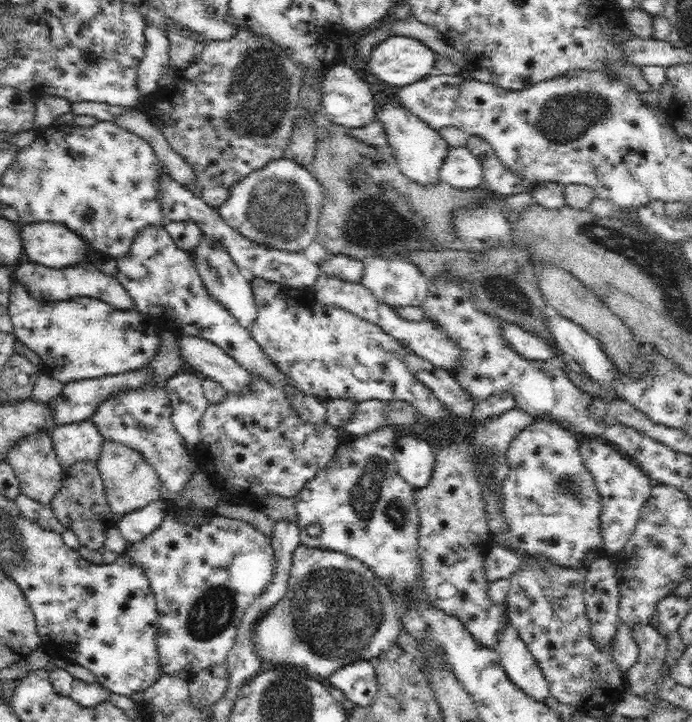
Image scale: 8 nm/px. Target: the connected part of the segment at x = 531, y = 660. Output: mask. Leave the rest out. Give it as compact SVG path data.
M510 621L499 632L493 649L499 654L502 666L514 685L520 687L524 693L536 701L543 702L550 695L549 682L545 679L534 655L526 648L526 643L518 635L518 631L510 625Z

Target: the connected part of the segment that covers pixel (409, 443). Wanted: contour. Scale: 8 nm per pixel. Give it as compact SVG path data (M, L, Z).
M400 434L393 446L398 475L414 489L427 486L435 468L435 450L428 440Z

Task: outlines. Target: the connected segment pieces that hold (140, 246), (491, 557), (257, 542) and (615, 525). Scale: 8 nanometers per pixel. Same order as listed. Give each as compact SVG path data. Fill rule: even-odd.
M147 226L134 239L128 254L124 255L116 259L118 272L115 276L134 299L136 309L155 317L164 316L164 320L170 322L170 330L174 334L202 337L213 342L236 359L250 374L260 375L266 381L272 381L274 385L284 383L286 397L290 397L290 405L294 405L294 409L304 421L314 425L328 423L327 400L318 396L306 396L291 385L290 379L281 373L278 366L252 338L250 329L240 326L236 317L205 289L192 253L178 247L164 226Z
M492 545L485 554L485 577L488 582L500 578L509 578L522 565L523 558L512 552L510 548L500 545Z
M172 505L162 525L157 530L154 530L153 534L146 536L140 542L128 544L124 553L134 563L142 567L142 571L146 573L146 577L150 581L150 588L154 594L158 609L156 651L158 651L158 660L160 661L162 672L170 676L189 680L193 679L201 670L209 669L210 667L226 662L230 649L235 643L237 630L244 613L254 604L254 600L262 595L264 588L272 580L276 564L271 538L266 537L260 530L251 526L248 522L244 522L244 520L232 520L232 518L218 515L214 509L182 508L175 505Z
M578 436L578 439L584 466L594 477L596 489L602 498L604 510L601 515L600 533L602 533L602 541L604 541L603 549L608 554L618 552L626 546L634 534L642 508L651 494L651 480L626 456L622 456L612 444L599 442L597 438Z

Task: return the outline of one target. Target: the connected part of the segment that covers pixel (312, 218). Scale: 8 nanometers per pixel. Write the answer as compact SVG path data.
M286 157L268 162L230 188L226 202L216 209L226 224L258 244L284 251L304 251L315 242L323 205L323 188L300 162Z

